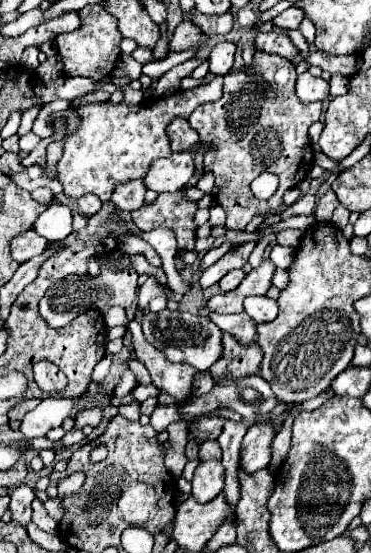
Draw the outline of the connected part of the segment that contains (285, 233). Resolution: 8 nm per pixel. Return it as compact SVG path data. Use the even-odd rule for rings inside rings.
M281 230L281 232L277 232L277 244L297 248L297 244L299 244L301 236L303 236L303 232L301 232L301 230Z

